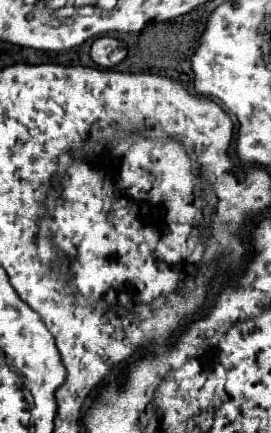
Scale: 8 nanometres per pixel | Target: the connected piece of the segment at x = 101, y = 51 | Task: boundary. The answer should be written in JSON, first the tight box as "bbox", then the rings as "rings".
{"bbox":[91,37,127,69],"rings":[[[99,37],[93,41],[91,59],[103,69],[113,69],[115,65],[119,65],[125,59],[125,55],[127,55],[127,47],[119,39]]]}

